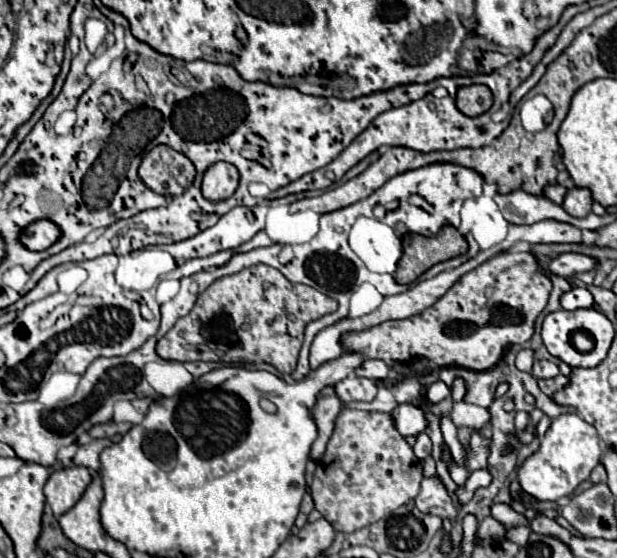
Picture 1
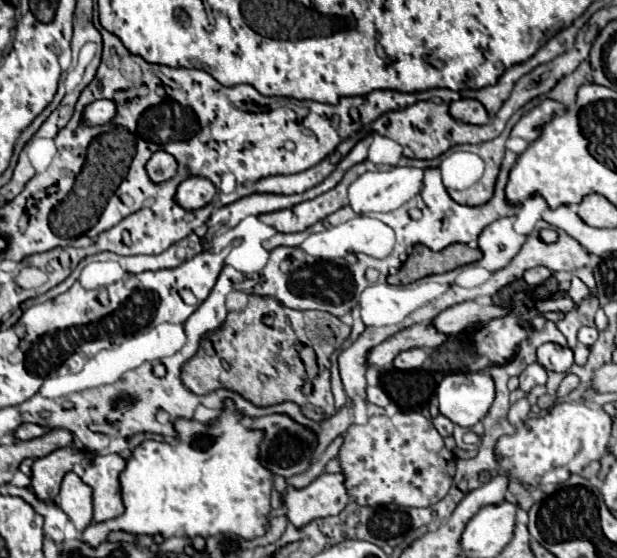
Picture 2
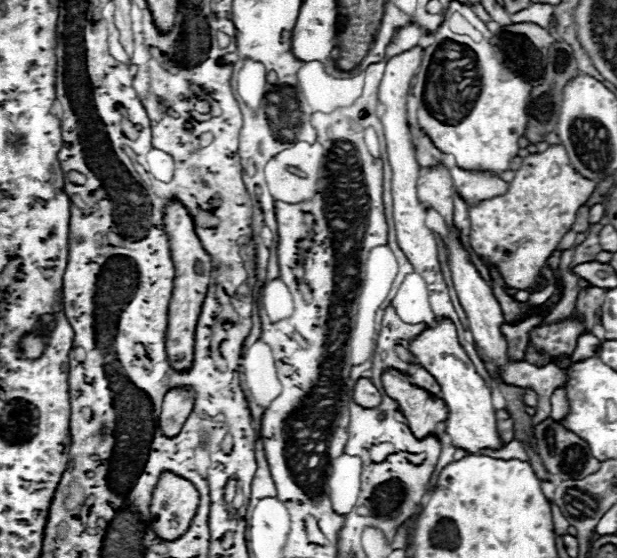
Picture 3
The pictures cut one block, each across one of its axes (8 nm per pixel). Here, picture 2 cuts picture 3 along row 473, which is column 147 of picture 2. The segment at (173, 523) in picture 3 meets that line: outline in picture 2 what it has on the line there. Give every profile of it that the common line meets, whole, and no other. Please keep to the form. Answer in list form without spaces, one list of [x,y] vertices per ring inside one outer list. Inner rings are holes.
[[[158,150],[152,154],[150,162],[146,164],[146,170],[154,182],[164,182],[176,174],[176,160],[174,160],[174,156]]]

